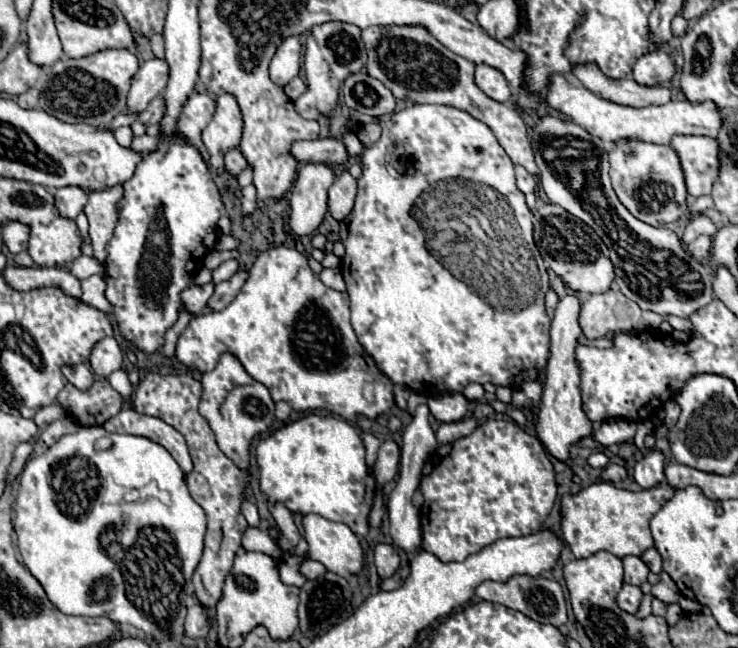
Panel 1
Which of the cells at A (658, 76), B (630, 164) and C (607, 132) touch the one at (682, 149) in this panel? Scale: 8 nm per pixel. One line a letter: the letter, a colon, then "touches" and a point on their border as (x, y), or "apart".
A: apart
B: touches (681, 166)
C: touches (693, 134)

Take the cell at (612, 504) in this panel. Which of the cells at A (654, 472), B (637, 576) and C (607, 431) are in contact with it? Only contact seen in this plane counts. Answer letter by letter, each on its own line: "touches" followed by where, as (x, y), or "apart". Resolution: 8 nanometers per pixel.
A: touches (654, 486)
B: touches (631, 555)
C: apart

